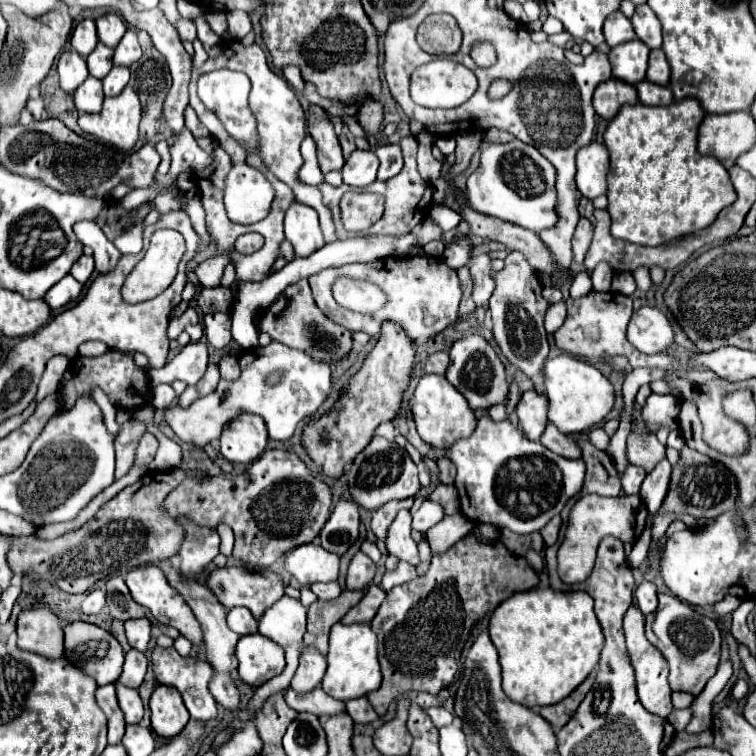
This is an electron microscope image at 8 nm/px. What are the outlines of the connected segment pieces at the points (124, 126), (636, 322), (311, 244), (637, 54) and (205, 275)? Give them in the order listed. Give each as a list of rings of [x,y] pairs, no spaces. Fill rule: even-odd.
[[[127,86],[119,96],[105,98],[103,110],[97,114],[79,114],[79,126],[83,132],[117,146],[131,150],[137,142],[141,120],[139,96]]]
[[[643,306],[631,316],[627,340],[643,354],[659,354],[673,344],[673,328],[661,310]]]
[[[293,202],[285,214],[285,238],[291,242],[295,256],[309,256],[325,246],[319,218],[311,206]]]
[[[631,40],[615,46],[613,56],[609,52],[613,76],[627,84],[635,84],[645,78],[647,58],[649,58],[649,48],[639,40]]]
[[[227,254],[211,256],[211,258],[207,258],[203,264],[199,264],[199,268],[195,270],[195,274],[199,276],[199,280],[203,282],[205,288],[215,288],[215,286],[219,286],[221,276],[223,276],[223,268],[225,268],[225,256],[227,256]]]

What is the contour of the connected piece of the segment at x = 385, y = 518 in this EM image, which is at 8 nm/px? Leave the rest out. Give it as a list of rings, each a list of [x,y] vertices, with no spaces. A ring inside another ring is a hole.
[[[407,498],[407,500],[393,500],[393,502],[387,502],[385,506],[377,508],[375,512],[371,512],[371,530],[373,534],[383,540],[385,538],[385,532],[389,528],[389,524],[393,522],[393,518],[397,516],[397,512],[401,508],[411,508],[413,506],[413,498]]]

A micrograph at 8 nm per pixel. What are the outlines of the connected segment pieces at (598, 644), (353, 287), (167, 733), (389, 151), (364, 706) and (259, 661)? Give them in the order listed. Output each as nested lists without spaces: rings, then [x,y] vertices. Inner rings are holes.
[[[531,588],[525,592],[511,594],[505,602],[501,602],[491,620],[489,620],[489,636],[499,652],[499,664],[503,672],[503,690],[505,694],[527,708],[549,706],[565,696],[569,696],[599,664],[599,656],[603,650],[603,630],[593,612],[593,602],[587,592],[559,592],[553,588]]]
[[[339,278],[333,286],[335,300],[355,312],[373,314],[385,304],[385,294],[369,282],[349,282],[349,278]]]
[[[157,686],[151,694],[151,726],[163,738],[177,736],[189,722],[181,694],[173,686]]]
[[[399,144],[379,146],[379,148],[375,148],[375,154],[377,154],[379,160],[381,160],[377,180],[389,180],[389,178],[393,178],[393,176],[397,176],[397,174],[401,172],[401,168],[403,168],[403,158],[401,158],[401,148],[399,148]]]
[[[355,698],[355,700],[347,700],[347,714],[353,718],[355,724],[367,724],[367,722],[375,722],[379,718],[379,714],[373,710],[371,702],[365,698]]]
[[[263,634],[243,636],[237,642],[239,678],[257,690],[273,676],[279,676],[285,668],[285,654],[279,644]]]

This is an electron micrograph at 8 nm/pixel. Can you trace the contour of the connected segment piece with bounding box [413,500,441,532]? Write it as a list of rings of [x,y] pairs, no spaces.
[[[425,500],[421,504],[421,508],[415,512],[413,516],[413,530],[419,532],[427,532],[431,526],[435,526],[437,522],[441,522],[441,518],[431,518],[431,502]]]

